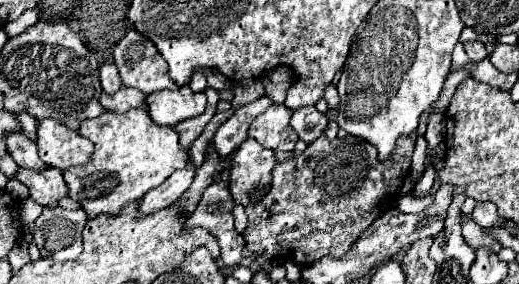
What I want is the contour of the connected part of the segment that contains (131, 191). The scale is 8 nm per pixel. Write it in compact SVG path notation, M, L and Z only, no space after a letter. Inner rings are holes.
M145 107L127 113L111 113L83 121L79 133L95 143L91 161L83 167L63 171L69 197L87 209L89 219L97 215L119 215L125 205L141 199L149 189L159 187L173 171L189 163L189 153L181 149L179 135L171 127L159 127L151 121Z

